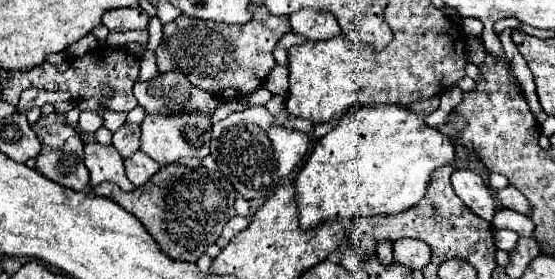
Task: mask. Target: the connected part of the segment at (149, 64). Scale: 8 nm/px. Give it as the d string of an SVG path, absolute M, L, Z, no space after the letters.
M144 52L142 62L140 62L140 74L138 74L138 80L136 80L136 82L152 80L152 78L156 78L158 74L160 74L160 72L158 72L158 66L156 66L156 60L154 60L154 52Z

